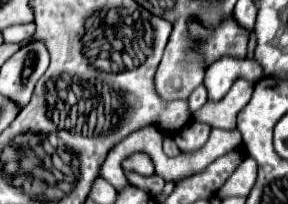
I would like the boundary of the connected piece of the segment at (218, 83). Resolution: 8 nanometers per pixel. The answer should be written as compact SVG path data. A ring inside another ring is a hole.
M222 56L206 70L204 84L208 88L210 100L220 100L230 86L238 80L246 78L248 82L258 82L262 78L262 68L248 58L234 58L234 56Z

